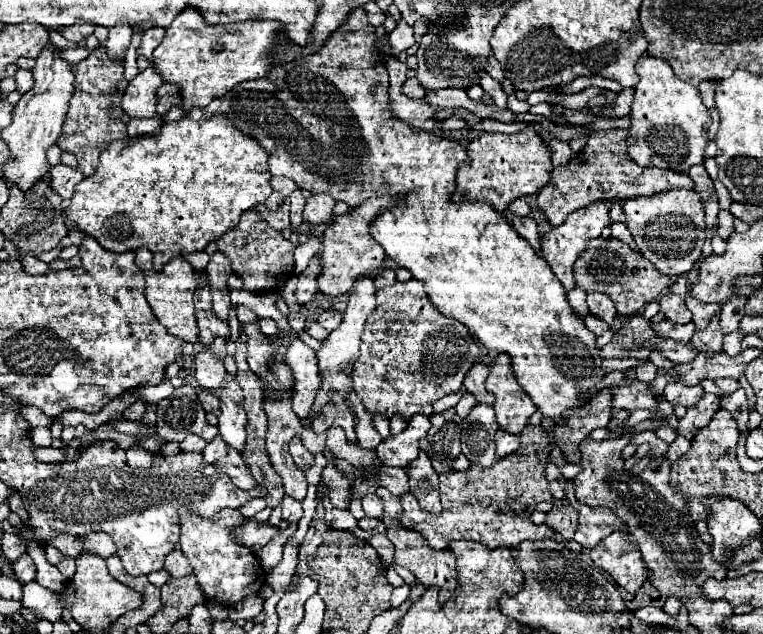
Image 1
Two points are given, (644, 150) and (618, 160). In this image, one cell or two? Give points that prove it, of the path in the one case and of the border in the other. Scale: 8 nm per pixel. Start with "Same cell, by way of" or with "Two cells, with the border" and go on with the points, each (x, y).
Two cells, with the border (628, 130), (627, 154), (635, 164), (643, 168), (651, 167), (688, 173)

